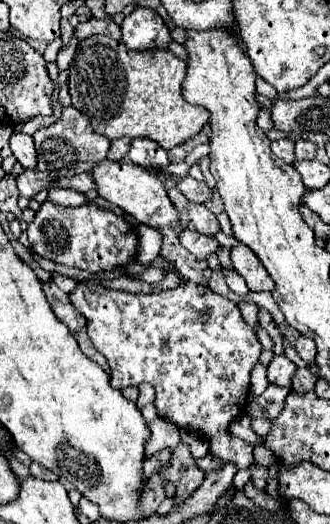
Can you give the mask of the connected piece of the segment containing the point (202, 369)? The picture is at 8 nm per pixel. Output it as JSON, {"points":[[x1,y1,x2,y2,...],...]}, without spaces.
{"points":[[181,282,177,288,173,290,167,290,167,292,155,292,155,294,123,294,119,290,103,290,103,286,83,286,83,284,77,284,77,288,73,290,73,294,69,296,73,306,85,316,87,320,87,334,89,334,89,340,93,342,93,346,107,358,109,362,109,368,111,368,111,384,119,390,127,388,127,386,137,386,141,382,149,382,155,392,157,392,157,398,155,398,155,406,159,410,159,416,163,420,169,420,173,422,175,426,181,426,185,430,197,430,197,432,203,432,209,442,211,442,211,454,221,458,223,462,235,462,241,468,249,468,251,462,253,462,253,446,231,436,229,432,229,424,239,416,243,414,245,406,247,406,247,396,249,396,249,374,251,374,251,368,257,364,259,360,259,354,261,354,261,344,255,336,255,330,243,320,239,308,235,302,231,302,229,298,213,292,209,286,203,286,203,284,195,284,195,282]]}

